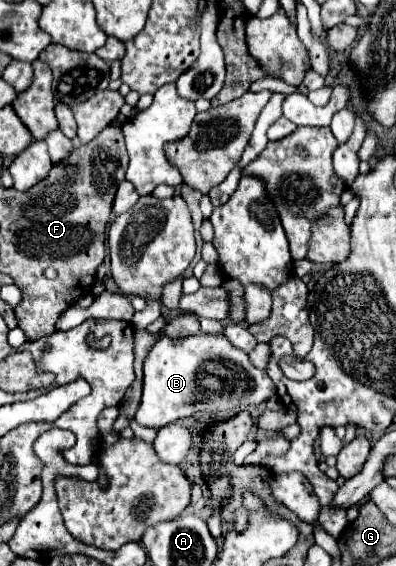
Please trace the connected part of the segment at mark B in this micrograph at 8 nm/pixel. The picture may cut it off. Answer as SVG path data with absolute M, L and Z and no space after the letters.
M196 333L182 339L160 337L144 361L144 393L136 421L146 427L164 427L178 419L210 413L228 419L248 405L260 405L276 393L266 373L252 365L246 353L234 347L224 333Z

